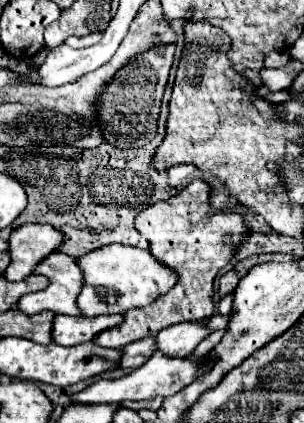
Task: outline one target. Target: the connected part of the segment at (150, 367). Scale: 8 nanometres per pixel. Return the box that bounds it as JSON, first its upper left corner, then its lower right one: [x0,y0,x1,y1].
[72,354,202,404]

